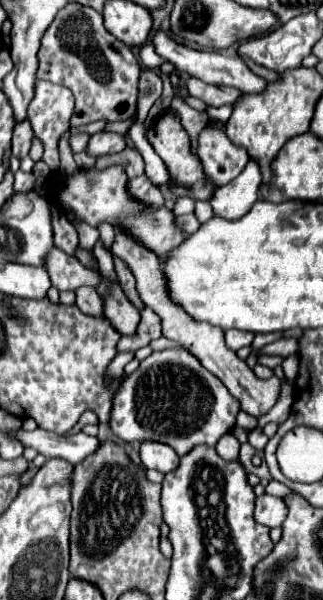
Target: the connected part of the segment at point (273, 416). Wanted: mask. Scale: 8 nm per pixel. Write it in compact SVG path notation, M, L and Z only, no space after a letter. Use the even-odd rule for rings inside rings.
M284 380L277 403L267 414L258 419L258 427L263 428L270 422L281 424L287 420L294 401L293 391L291 390L294 390L294 388Z

